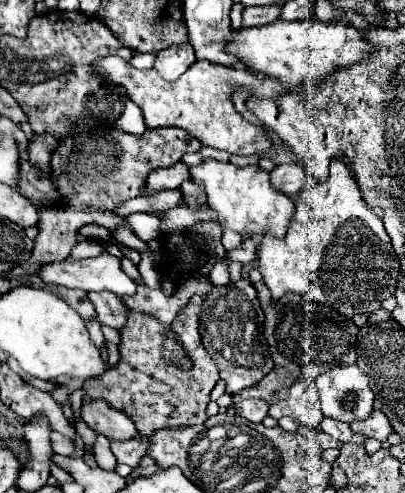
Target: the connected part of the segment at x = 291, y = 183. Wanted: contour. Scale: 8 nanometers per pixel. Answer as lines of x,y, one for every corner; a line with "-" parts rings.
280,164
270,172
270,180
276,190
292,196
304,188
306,172
298,164

